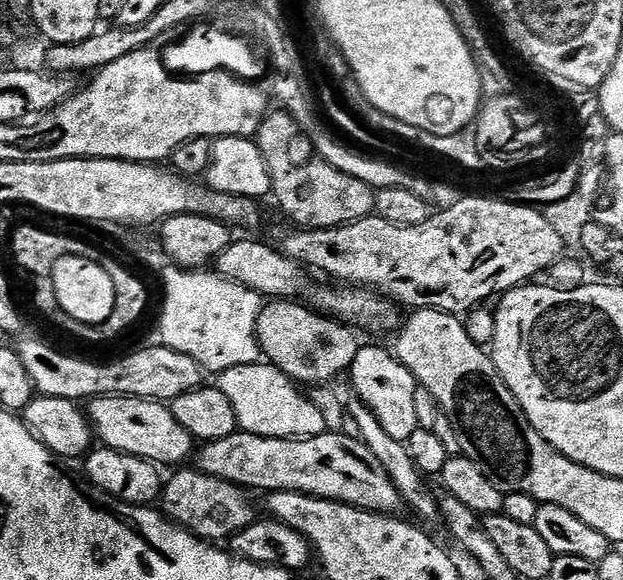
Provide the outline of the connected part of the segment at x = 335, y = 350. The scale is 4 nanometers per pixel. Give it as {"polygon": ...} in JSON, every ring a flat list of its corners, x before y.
{"polygon":[[274,299,263,304,258,320,258,347,261,356,284,371,291,381,302,387,322,387,333,382,333,377,341,373,343,376,349,370,358,354,360,340,356,334,342,330,341,320,331,319,305,304,298,304,302,303,290,299]]}

